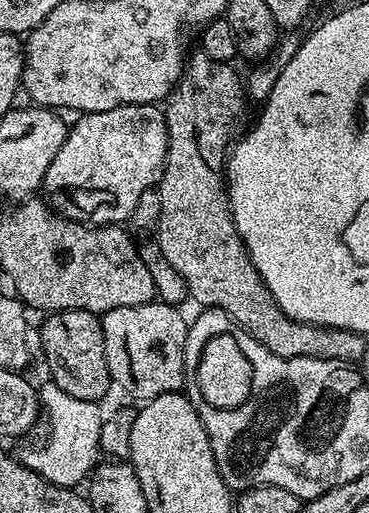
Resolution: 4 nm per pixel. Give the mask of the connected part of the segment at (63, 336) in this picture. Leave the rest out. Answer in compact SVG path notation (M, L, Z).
M59 310L46 318L49 319L41 326L41 354L49 369L48 377L67 396L100 403L111 387L100 317L86 310Z

